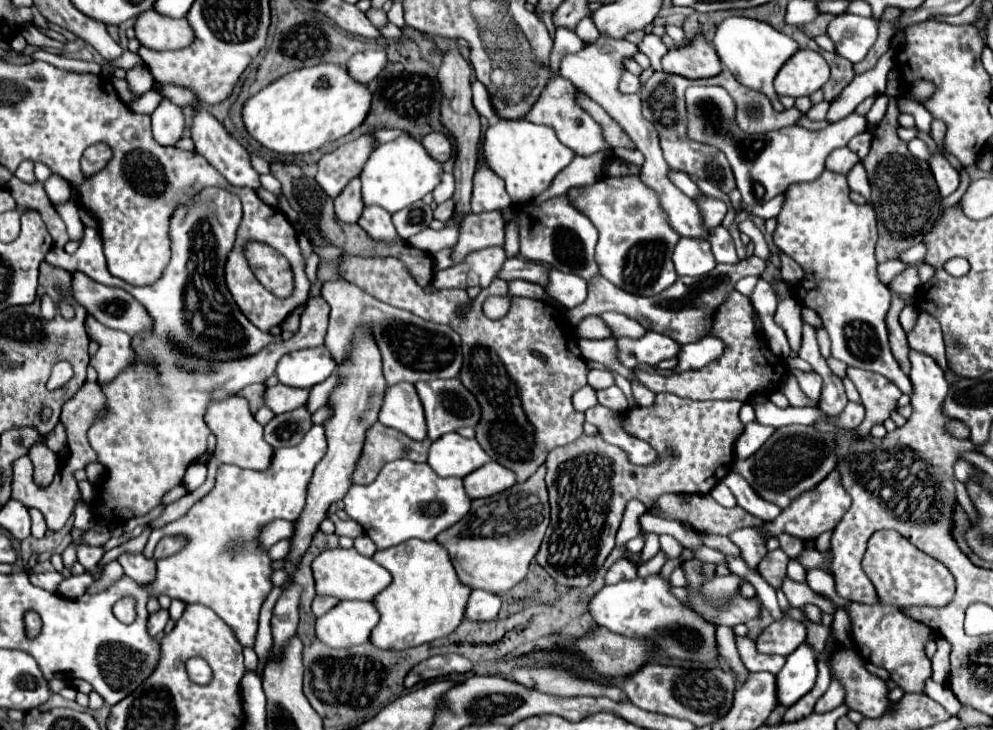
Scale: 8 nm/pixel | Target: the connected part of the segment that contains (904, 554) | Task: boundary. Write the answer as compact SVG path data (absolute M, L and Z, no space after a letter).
M877 531L871 535L867 543L867 551L863 557L863 571L871 579L877 591L877 605L863 605L863 603L849 603L843 607L851 619L851 637L853 647L863 661L869 661L877 667L889 671L891 681L901 687L905 693L925 693L925 681L931 677L931 659L925 655L925 643L933 641L933 629L905 613L909 607L945 607L949 599L955 595L955 581L953 575L933 557L925 555L917 547L913 547L905 537L897 531Z

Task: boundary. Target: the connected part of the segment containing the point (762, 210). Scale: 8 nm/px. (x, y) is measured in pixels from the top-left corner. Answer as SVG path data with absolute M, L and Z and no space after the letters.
M781 193L781 195L777 195L775 199L767 201L767 203L763 203L763 205L757 205L757 207L753 207L753 209L747 209L745 205L741 205L741 207L743 207L743 211L749 211L751 215L757 215L757 217L761 217L761 219L771 219L771 217L775 217L775 215L781 211L783 201L785 201L785 195Z

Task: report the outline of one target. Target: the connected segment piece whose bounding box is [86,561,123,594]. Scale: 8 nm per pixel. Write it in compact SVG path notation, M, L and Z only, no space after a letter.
M111 561L111 563L107 563L107 565L103 567L102 578L91 585L86 592L89 594L98 593L105 590L109 585L117 583L117 579L121 579L121 577L123 577L123 569L119 567L117 561Z

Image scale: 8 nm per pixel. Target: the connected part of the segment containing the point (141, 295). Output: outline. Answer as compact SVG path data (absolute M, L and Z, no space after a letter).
M209 187L193 197L193 201L177 207L171 219L171 263L165 275L149 287L133 287L123 279L111 277L105 267L99 231L85 227L83 241L71 256L52 248L45 260L68 271L83 271L99 283L115 285L129 291L141 301L155 319L159 335L171 335L185 349L209 359L235 359L257 353L267 343L275 341L271 333L259 331L235 305L223 279L223 265L233 247L235 231L241 221L241 201L227 189Z

